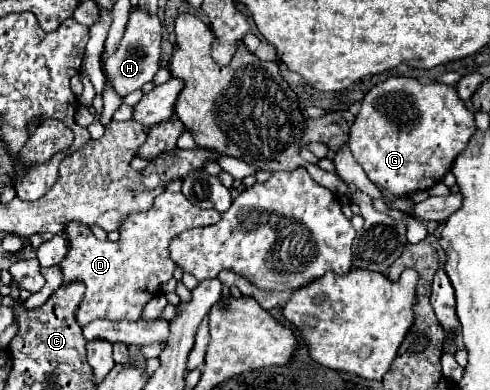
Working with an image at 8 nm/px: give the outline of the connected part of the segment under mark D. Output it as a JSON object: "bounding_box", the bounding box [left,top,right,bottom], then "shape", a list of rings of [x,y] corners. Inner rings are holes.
{"bounding_box":[59,181,219,325],"shape":[[[171,181],[171,185],[167,185],[165,193],[161,193],[159,197],[155,197],[153,207],[145,213],[131,213],[119,227],[119,241],[115,243],[99,243],[99,239],[95,239],[95,235],[91,233],[91,229],[79,221],[69,221],[63,229],[63,237],[67,239],[69,251],[63,257],[63,261],[59,263],[61,275],[63,275],[63,285],[69,285],[73,281],[81,281],[85,285],[85,295],[81,299],[79,305],[79,313],[77,313],[77,321],[79,325],[85,325],[87,321],[93,321],[95,317],[105,317],[105,313],[135,313],[135,319],[141,315],[143,305],[159,293],[161,285],[167,283],[173,277],[175,271],[175,263],[171,261],[169,253],[167,253],[167,245],[171,241],[171,237],[175,237],[175,233],[181,233],[183,229],[191,229],[191,227],[201,227],[201,225],[211,225],[215,221],[219,221],[219,211],[215,209],[199,209],[195,205],[191,205],[183,193],[181,193],[181,181]]]}

